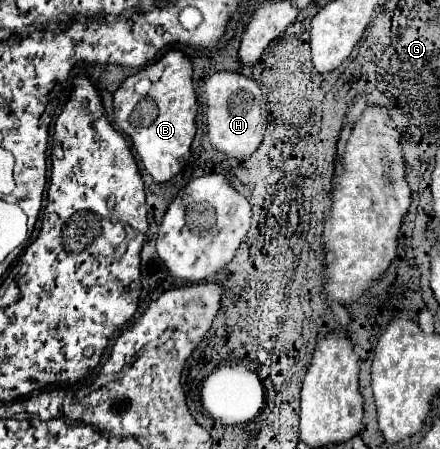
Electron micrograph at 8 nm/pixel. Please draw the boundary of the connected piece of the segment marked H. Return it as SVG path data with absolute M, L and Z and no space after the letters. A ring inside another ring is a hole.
M223 70L223 72L215 72L205 82L205 92L207 92L207 106L209 106L207 128L213 148L233 158L251 156L263 140L267 128L267 116L269 116L267 108L263 108L265 102L259 86L251 78L239 72Z

